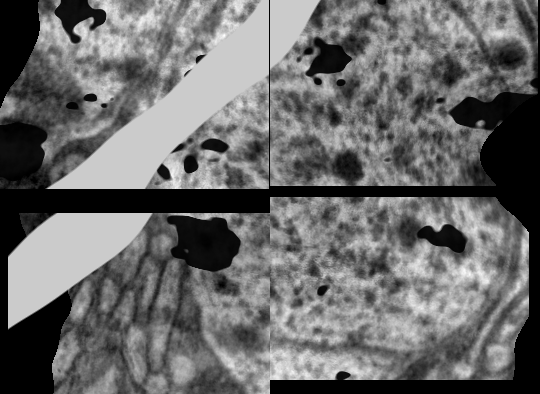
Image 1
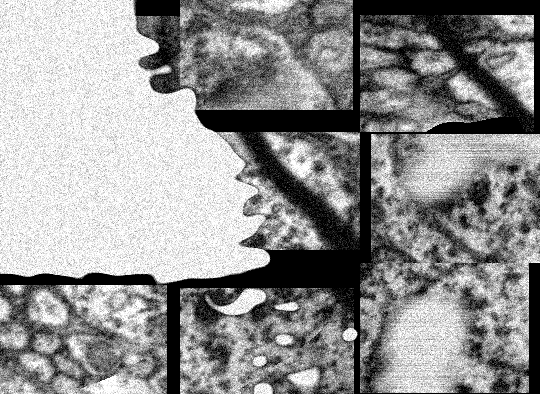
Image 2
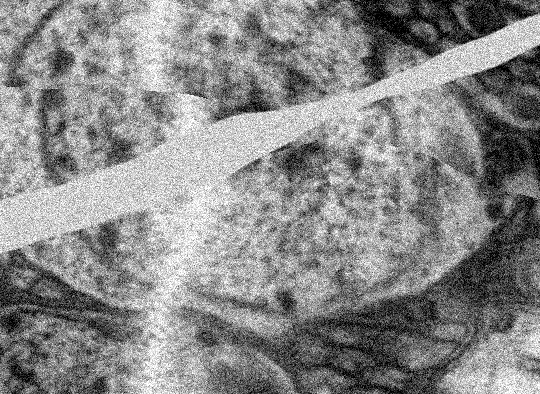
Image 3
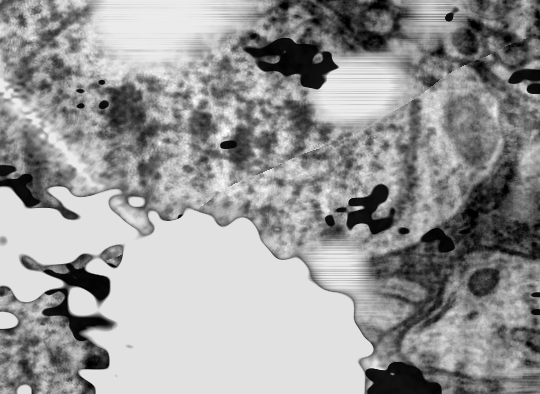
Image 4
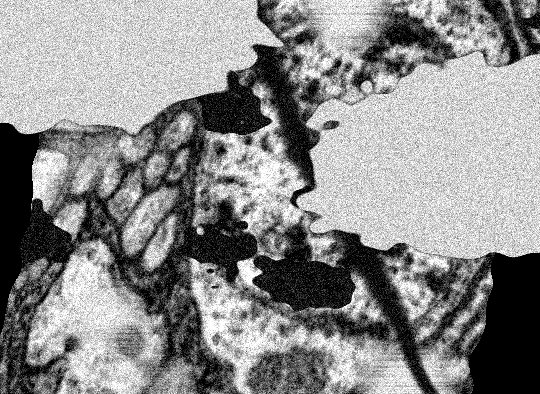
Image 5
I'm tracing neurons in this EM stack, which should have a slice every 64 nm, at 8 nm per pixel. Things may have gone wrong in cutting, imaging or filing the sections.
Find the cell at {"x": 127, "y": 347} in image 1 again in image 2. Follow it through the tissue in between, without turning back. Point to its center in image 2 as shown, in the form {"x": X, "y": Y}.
{"x": 423, "y": 63}

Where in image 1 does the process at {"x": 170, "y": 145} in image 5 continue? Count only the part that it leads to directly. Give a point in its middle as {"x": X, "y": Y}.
{"x": 161, "y": 246}

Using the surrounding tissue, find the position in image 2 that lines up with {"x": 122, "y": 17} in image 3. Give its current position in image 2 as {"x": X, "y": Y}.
{"x": 498, "y": 300}

